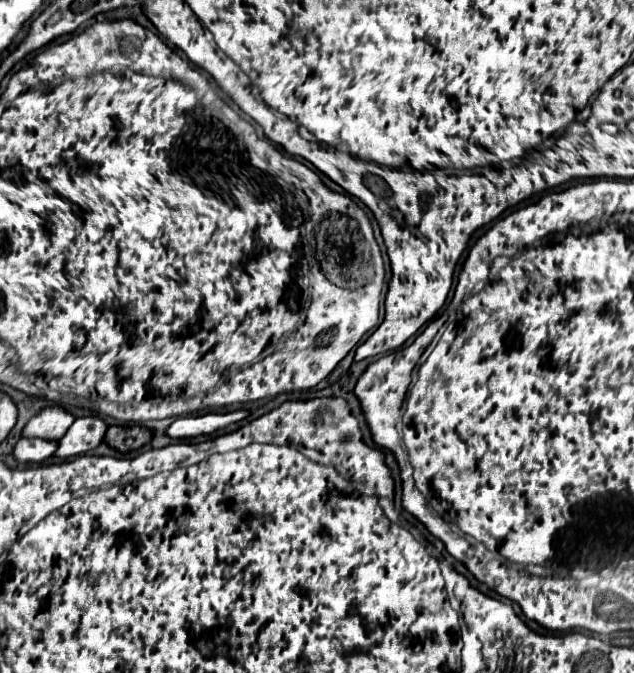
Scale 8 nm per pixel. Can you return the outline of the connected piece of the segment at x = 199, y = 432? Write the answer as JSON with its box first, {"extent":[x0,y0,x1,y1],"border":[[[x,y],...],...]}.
{"extent":[167,410,247,440],"border":[[[235,410],[235,412],[225,412],[225,414],[217,414],[217,412],[209,412],[203,416],[185,416],[185,418],[177,418],[169,428],[167,428],[167,436],[173,440],[183,440],[183,438],[197,438],[197,436],[207,436],[215,430],[221,430],[233,422],[239,422],[247,416],[245,410]]]}

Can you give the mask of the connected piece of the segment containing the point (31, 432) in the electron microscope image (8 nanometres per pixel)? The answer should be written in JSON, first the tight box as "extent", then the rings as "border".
{"extent":[21,406,73,442],"border":[[[51,406],[51,408],[45,408],[41,410],[35,418],[31,418],[21,436],[27,436],[27,438],[43,438],[43,440],[49,440],[49,442],[55,442],[55,440],[61,440],[61,436],[69,430],[69,426],[73,424],[73,416],[67,414],[63,408],[59,406]]]}

